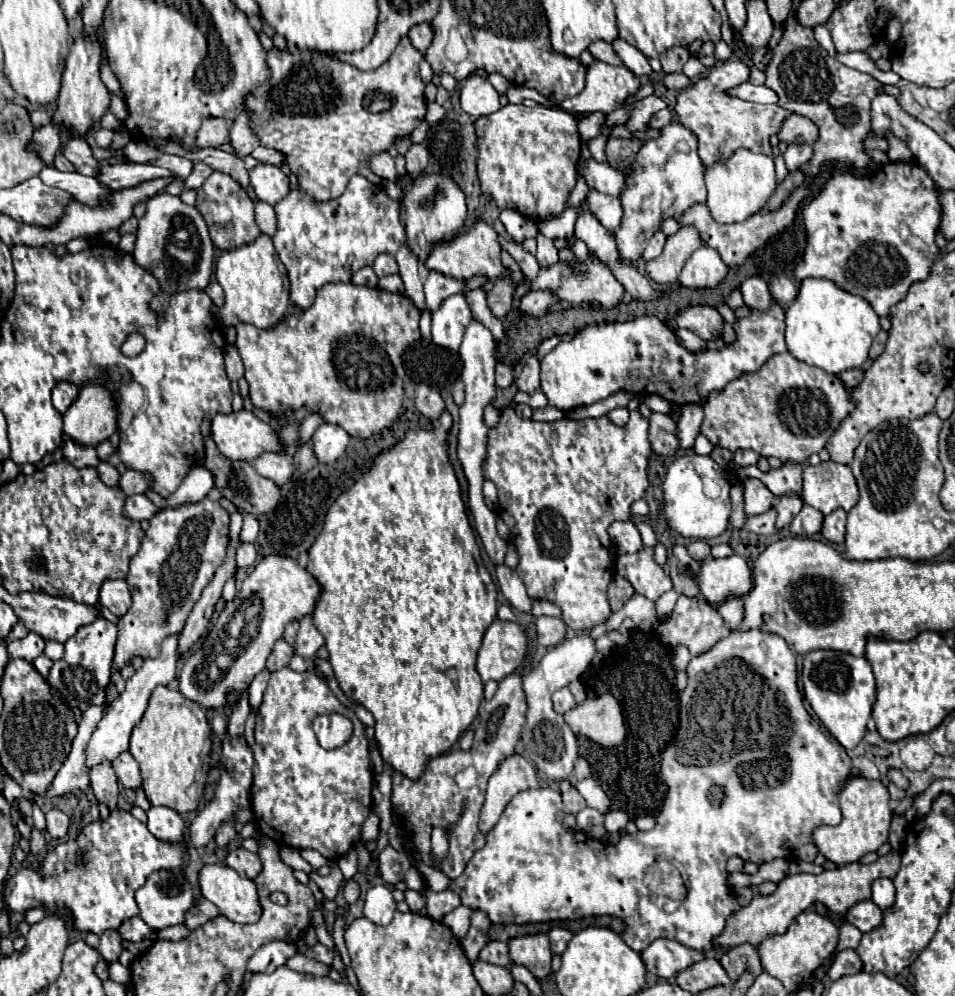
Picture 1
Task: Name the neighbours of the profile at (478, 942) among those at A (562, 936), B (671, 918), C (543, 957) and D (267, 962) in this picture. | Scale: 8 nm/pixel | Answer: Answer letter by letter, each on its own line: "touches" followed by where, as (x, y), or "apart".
A: apart
B: touches (484, 914)
C: apart
D: apart

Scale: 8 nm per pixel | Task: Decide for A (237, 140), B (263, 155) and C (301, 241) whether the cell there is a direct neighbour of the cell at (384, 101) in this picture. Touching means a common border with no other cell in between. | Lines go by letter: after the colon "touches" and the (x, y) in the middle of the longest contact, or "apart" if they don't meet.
A: touches (248, 116)
B: touches (274, 149)
C: touches (343, 190)

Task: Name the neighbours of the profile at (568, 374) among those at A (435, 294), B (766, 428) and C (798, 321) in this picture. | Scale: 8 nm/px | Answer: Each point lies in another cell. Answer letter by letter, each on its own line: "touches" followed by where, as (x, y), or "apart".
A: apart
B: touches (743, 376)
C: touches (785, 329)

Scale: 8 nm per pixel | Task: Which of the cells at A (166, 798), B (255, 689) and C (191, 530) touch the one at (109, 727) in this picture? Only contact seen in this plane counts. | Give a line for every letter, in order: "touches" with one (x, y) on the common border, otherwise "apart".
A: touches (143, 713)
B: apart
C: touches (159, 645)

